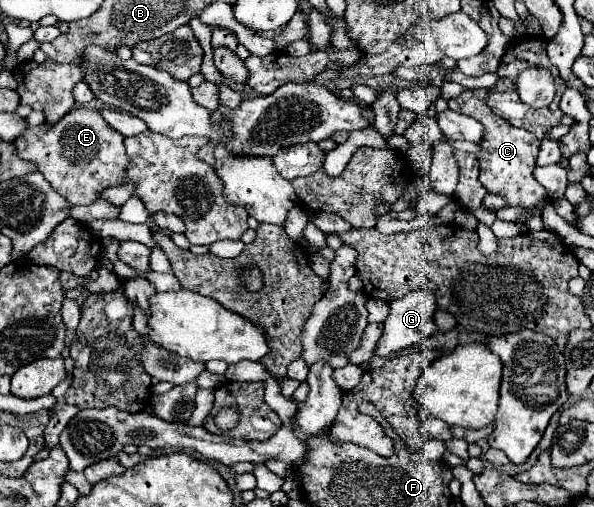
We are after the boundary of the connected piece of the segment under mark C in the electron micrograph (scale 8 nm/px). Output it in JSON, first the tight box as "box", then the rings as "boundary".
{"box":[448,82,546,214],"boundary":[[[498,82],[494,88],[482,88],[482,90],[466,90],[458,98],[448,100],[450,110],[456,110],[460,114],[468,114],[484,124],[484,142],[486,154],[480,158],[480,182],[484,188],[488,188],[492,194],[500,194],[508,200],[510,206],[522,206],[530,210],[532,214],[540,214],[542,200],[546,198],[544,186],[536,182],[534,168],[536,168],[536,156],[540,150],[540,140],[532,136],[532,132],[526,132],[524,128],[514,128],[510,122],[506,122],[502,116],[494,114],[492,108],[488,108],[486,100],[490,92],[504,92],[508,86],[504,82]]]}

